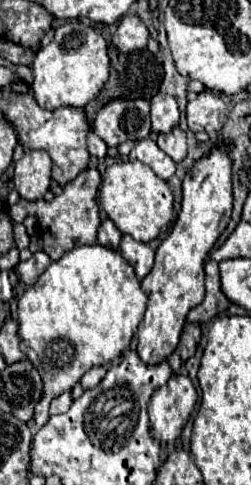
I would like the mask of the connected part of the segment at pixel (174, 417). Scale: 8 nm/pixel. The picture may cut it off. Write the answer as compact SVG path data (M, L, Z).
M171 376L165 386L161 386L149 402L149 422L151 436L159 440L161 446L173 442L181 436L197 402L195 386L187 376Z

